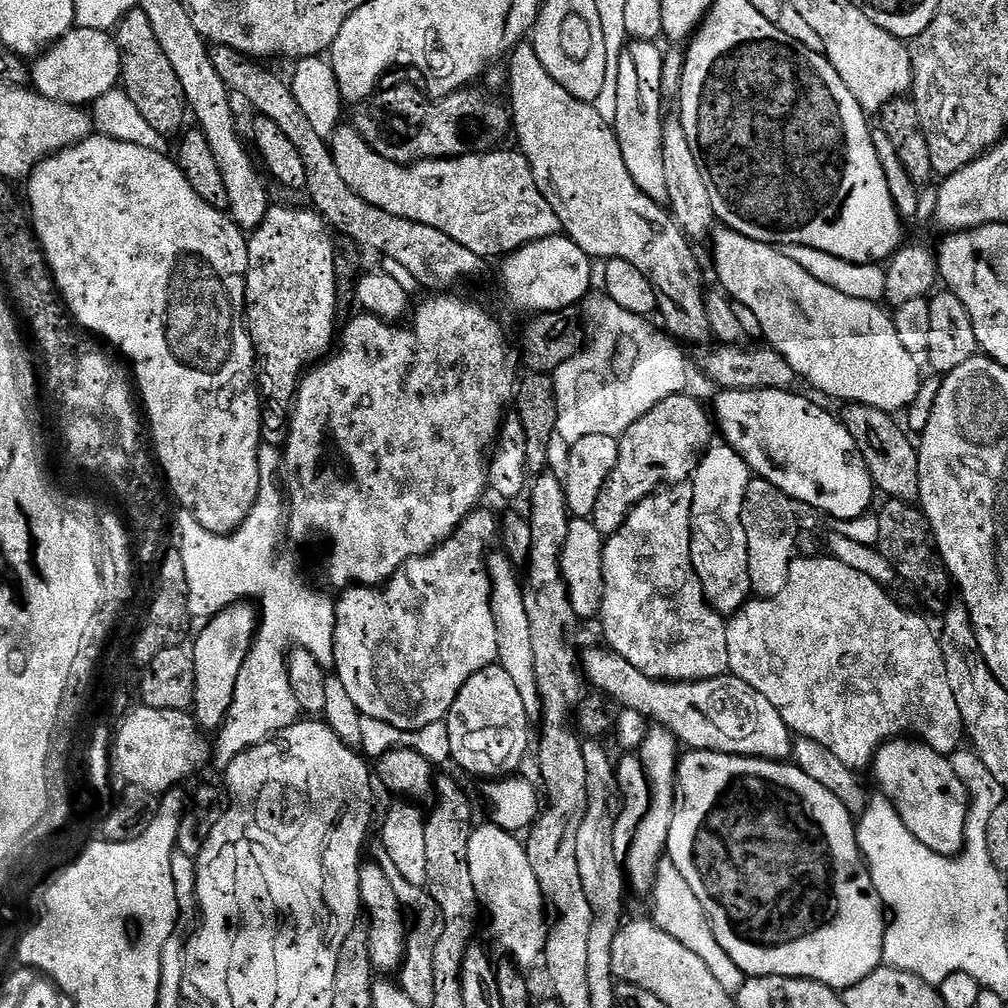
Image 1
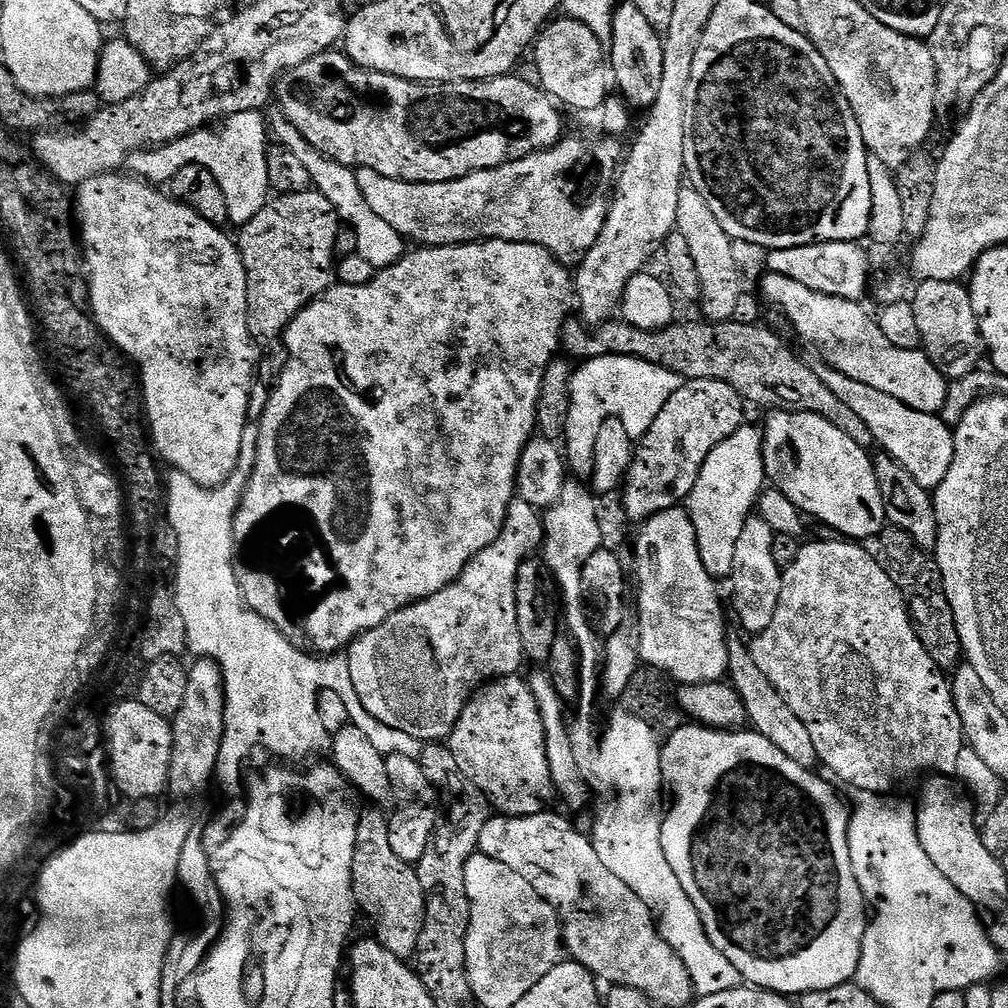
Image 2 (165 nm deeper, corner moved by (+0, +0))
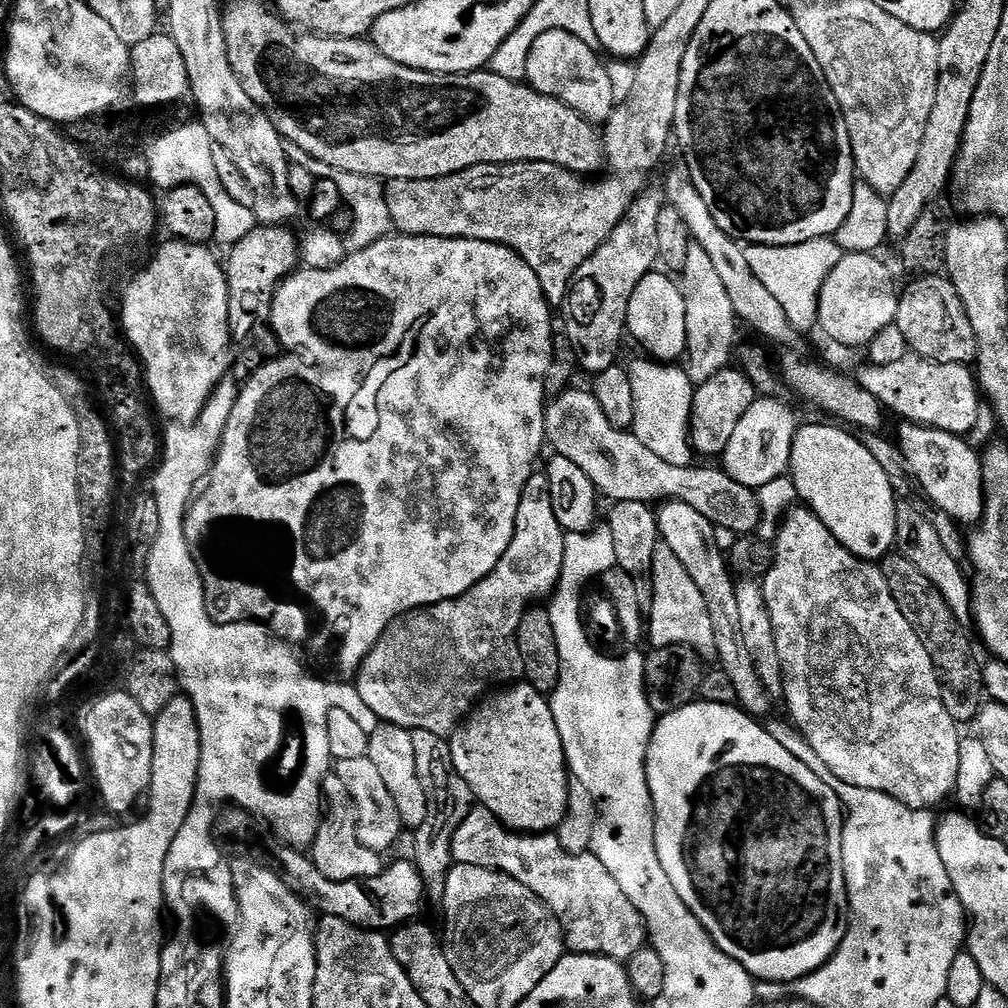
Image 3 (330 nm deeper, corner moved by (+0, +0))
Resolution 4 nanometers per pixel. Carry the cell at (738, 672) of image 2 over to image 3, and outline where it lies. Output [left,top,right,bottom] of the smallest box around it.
[656,500,770,718]

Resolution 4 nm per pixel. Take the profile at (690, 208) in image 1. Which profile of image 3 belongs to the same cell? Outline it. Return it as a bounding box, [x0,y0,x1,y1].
[682,243,738,386]

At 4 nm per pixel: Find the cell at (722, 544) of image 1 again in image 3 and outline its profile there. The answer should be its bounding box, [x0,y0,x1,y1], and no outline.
[722,398,798,490]

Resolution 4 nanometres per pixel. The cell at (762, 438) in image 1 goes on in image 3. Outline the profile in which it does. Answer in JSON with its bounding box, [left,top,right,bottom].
[790,423,898,561]

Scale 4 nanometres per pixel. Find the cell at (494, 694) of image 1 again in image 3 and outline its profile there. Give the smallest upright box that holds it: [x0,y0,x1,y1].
[452,682,570,833]

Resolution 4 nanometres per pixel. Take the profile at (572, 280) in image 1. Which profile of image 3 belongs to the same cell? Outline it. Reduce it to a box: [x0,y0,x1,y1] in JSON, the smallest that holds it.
[184,234,554,678]

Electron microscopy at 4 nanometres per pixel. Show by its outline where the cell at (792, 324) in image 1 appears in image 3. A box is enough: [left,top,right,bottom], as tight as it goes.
[858,354,982,437]

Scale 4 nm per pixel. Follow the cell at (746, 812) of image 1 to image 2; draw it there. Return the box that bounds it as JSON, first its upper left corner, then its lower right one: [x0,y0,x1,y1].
[660,722,870,998]

